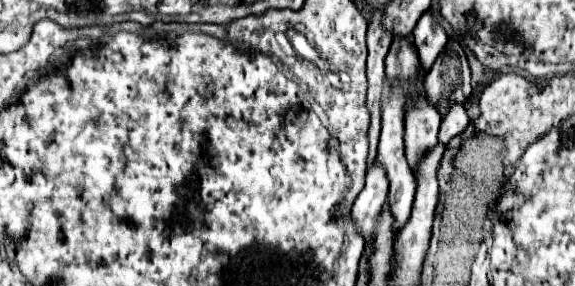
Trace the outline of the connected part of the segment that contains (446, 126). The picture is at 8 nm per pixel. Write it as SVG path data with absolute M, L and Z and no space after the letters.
M453 105L449 107L447 115L441 121L441 131L439 131L439 141L449 143L451 137L459 135L465 131L465 127L469 125L469 115L465 111L463 105Z

